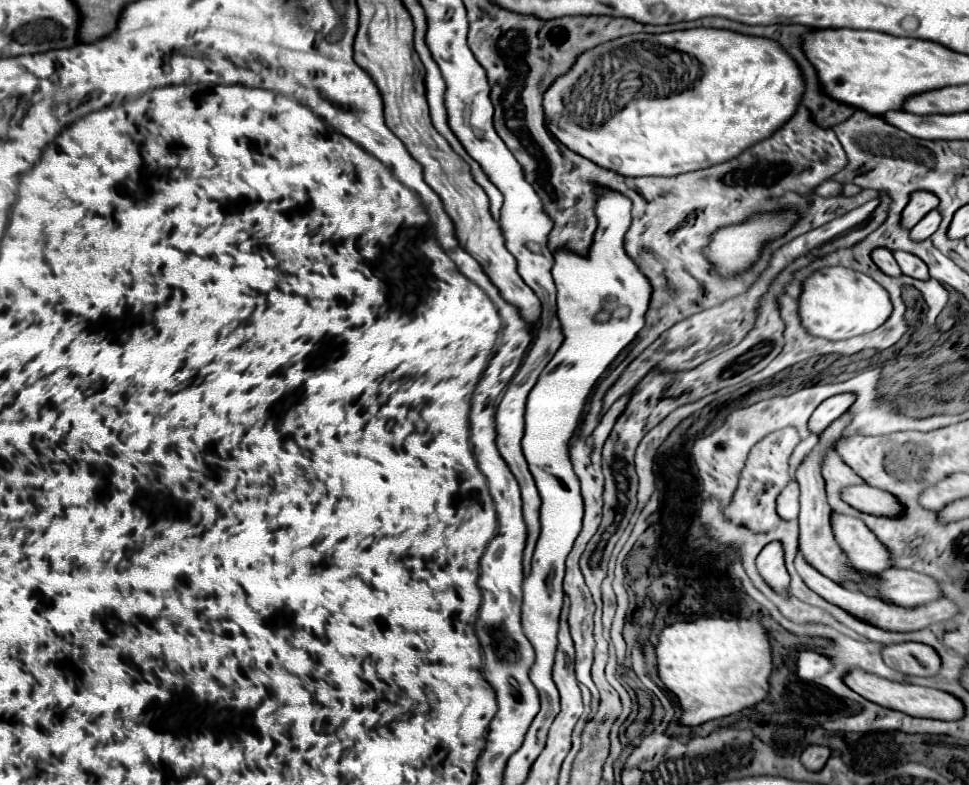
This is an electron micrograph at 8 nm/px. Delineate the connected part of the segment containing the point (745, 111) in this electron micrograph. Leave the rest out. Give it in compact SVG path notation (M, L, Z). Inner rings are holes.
M687 29L687 31L669 31L669 33L659 33L659 35L649 35L649 33L639 33L639 35L627 35L619 37L613 41L607 41L603 45L597 45L589 51L585 51L575 65L559 77L549 91L543 97L543 107L545 107L545 121L549 131L571 151L587 157L589 161L597 163L599 167L611 169L619 175L625 177L643 177L643 175L679 175L679 173L689 173L697 169L707 169L711 165L725 163L727 159L733 159L735 155L741 155L751 143L759 143L759 139L767 139L767 135L773 135L791 115L797 111L801 97L805 93L805 79L803 71L797 65L797 61L775 41L767 37L753 37L753 35L743 35L727 29Z

